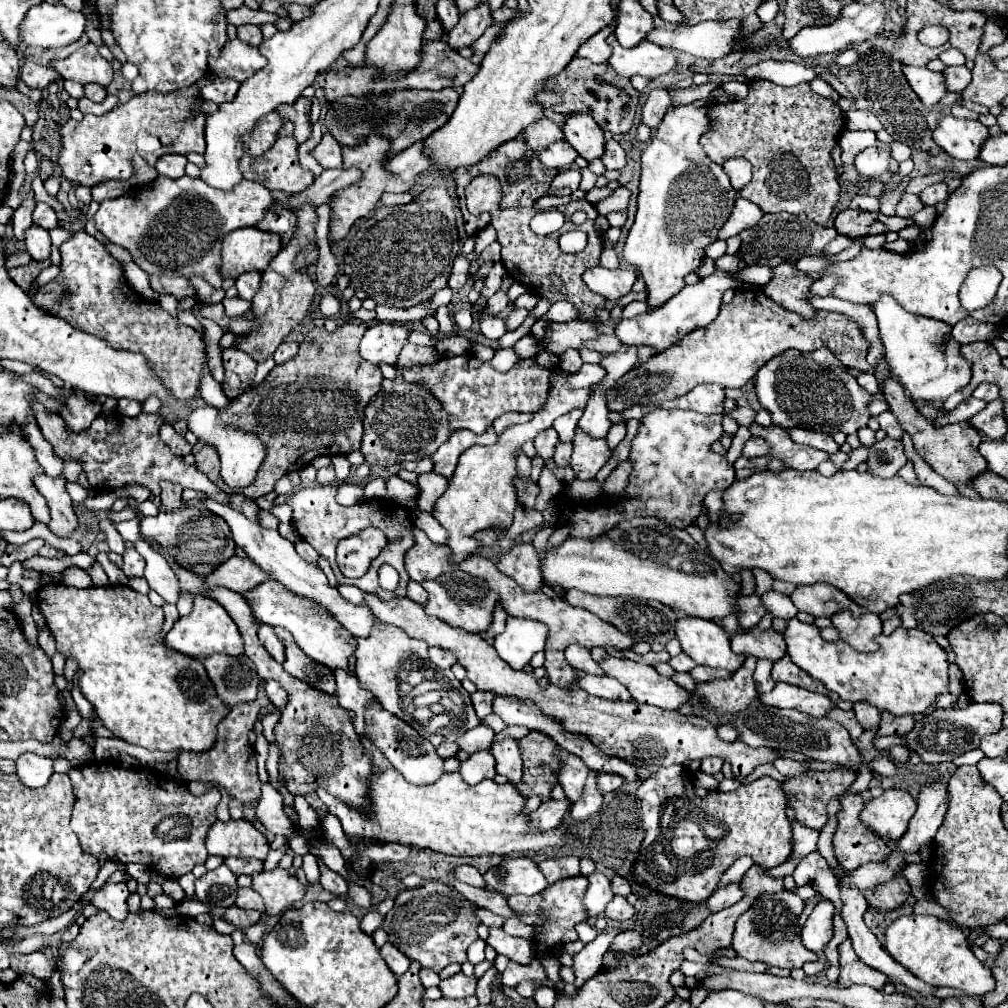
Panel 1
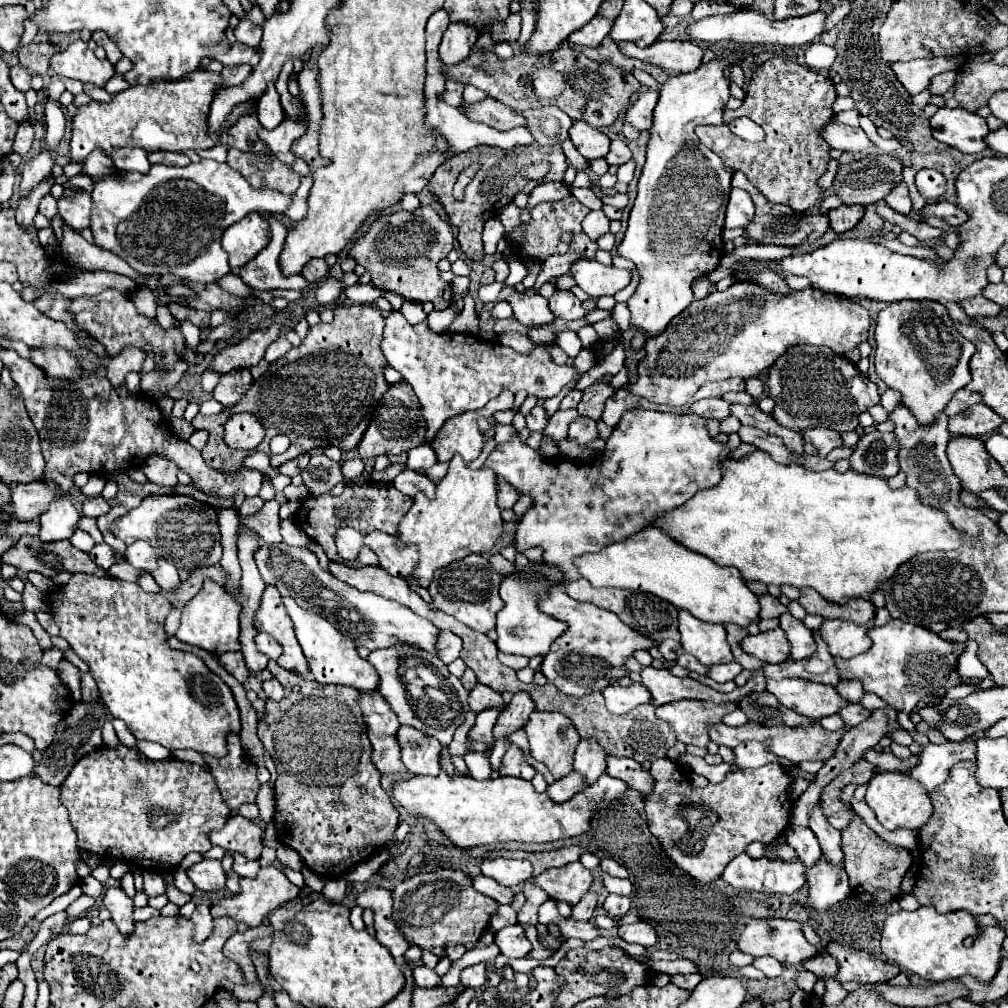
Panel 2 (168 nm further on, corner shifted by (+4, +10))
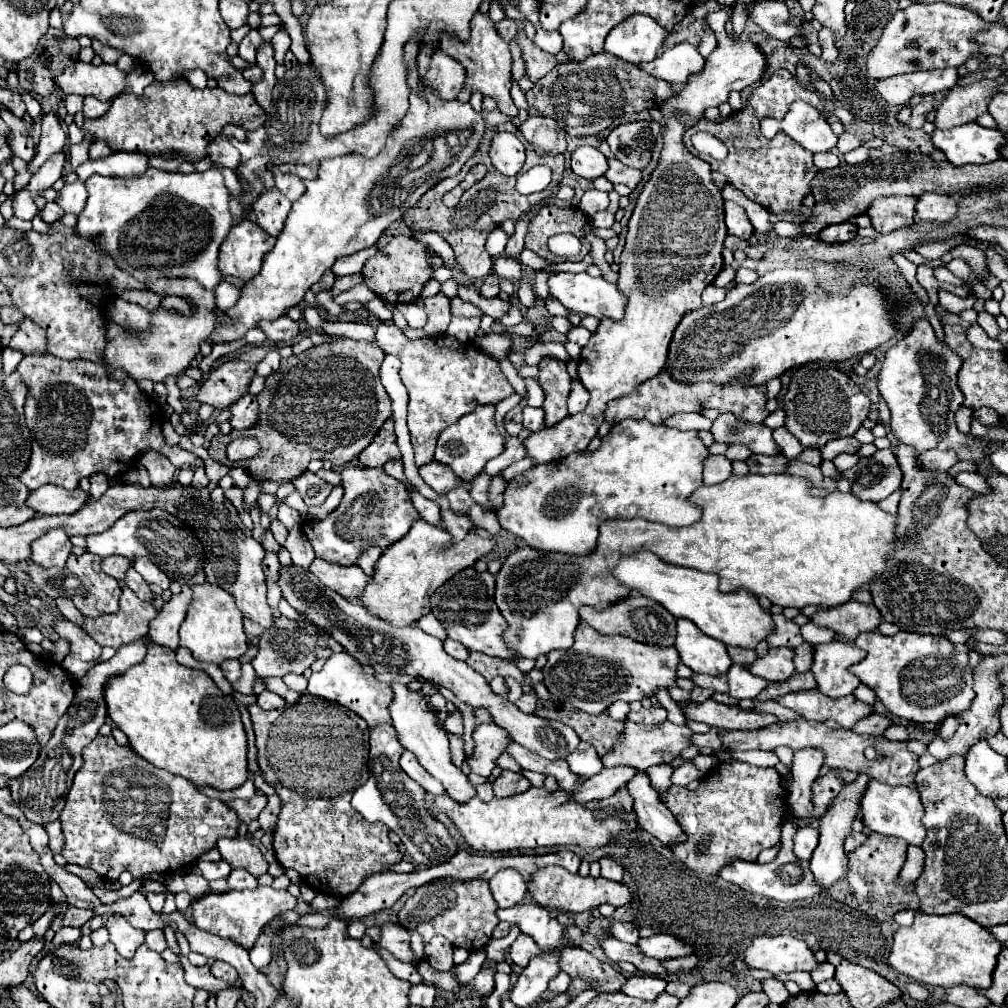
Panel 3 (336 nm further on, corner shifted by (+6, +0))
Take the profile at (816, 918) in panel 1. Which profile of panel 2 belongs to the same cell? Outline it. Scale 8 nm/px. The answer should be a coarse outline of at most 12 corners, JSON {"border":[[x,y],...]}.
{"border":[[824,857],[810,869],[814,911],[826,911],[850,893],[846,873]]}

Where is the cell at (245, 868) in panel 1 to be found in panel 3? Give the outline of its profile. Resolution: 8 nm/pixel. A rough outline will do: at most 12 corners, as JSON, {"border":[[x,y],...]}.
{"border":[[232,869],[230,889],[256,889],[256,877],[244,869]]}

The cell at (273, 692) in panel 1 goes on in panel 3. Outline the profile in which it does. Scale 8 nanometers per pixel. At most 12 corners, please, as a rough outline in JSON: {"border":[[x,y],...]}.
{"border":[[272,691],[258,695],[258,705],[266,711],[284,707],[280,695]]}

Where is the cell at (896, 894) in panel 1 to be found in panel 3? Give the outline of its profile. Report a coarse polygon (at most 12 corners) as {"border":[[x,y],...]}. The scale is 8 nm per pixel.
{"border":[[872,833],[826,893],[878,921],[920,911],[906,841]]}

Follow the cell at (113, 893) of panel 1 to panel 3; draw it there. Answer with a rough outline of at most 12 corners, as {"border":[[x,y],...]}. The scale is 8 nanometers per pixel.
{"border":[[110,915],[106,929],[124,959],[144,943],[144,931],[124,917]]}

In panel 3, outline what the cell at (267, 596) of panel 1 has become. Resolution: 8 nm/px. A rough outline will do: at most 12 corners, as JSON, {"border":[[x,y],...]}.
{"border":[[346,651],[308,677],[308,693],[336,701],[370,729],[392,723],[390,683]]}

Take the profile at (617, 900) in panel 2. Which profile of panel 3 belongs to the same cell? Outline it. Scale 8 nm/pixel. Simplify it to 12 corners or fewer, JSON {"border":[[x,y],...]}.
{"border":[[612,921],[610,931],[616,939],[636,945],[638,927],[628,921]]}

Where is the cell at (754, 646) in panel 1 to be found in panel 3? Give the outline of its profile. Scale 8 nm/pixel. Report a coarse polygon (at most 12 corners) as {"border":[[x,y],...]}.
{"border":[[770,649],[746,667],[770,683],[796,673],[792,649]]}

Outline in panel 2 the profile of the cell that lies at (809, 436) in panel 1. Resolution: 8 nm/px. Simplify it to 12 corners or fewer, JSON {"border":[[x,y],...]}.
{"border":[[804,429],[802,439],[814,443],[820,455],[842,447],[840,433],[834,429]]}

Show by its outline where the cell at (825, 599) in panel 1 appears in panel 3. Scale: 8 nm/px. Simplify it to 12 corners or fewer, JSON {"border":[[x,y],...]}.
{"border":[[848,601],[816,613],[814,623],[854,641],[876,631],[874,605]]}

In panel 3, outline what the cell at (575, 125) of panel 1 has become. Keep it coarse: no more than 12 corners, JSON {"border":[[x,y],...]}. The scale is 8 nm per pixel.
{"border":[[596,147],[572,153],[578,177],[596,179],[608,171],[608,159]]}

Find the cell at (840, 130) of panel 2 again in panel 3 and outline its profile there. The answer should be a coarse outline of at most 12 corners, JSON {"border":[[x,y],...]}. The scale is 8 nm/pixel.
{"border":[[804,101],[782,121],[762,119],[768,139],[786,131],[810,153],[832,151],[836,135],[826,117]]}

